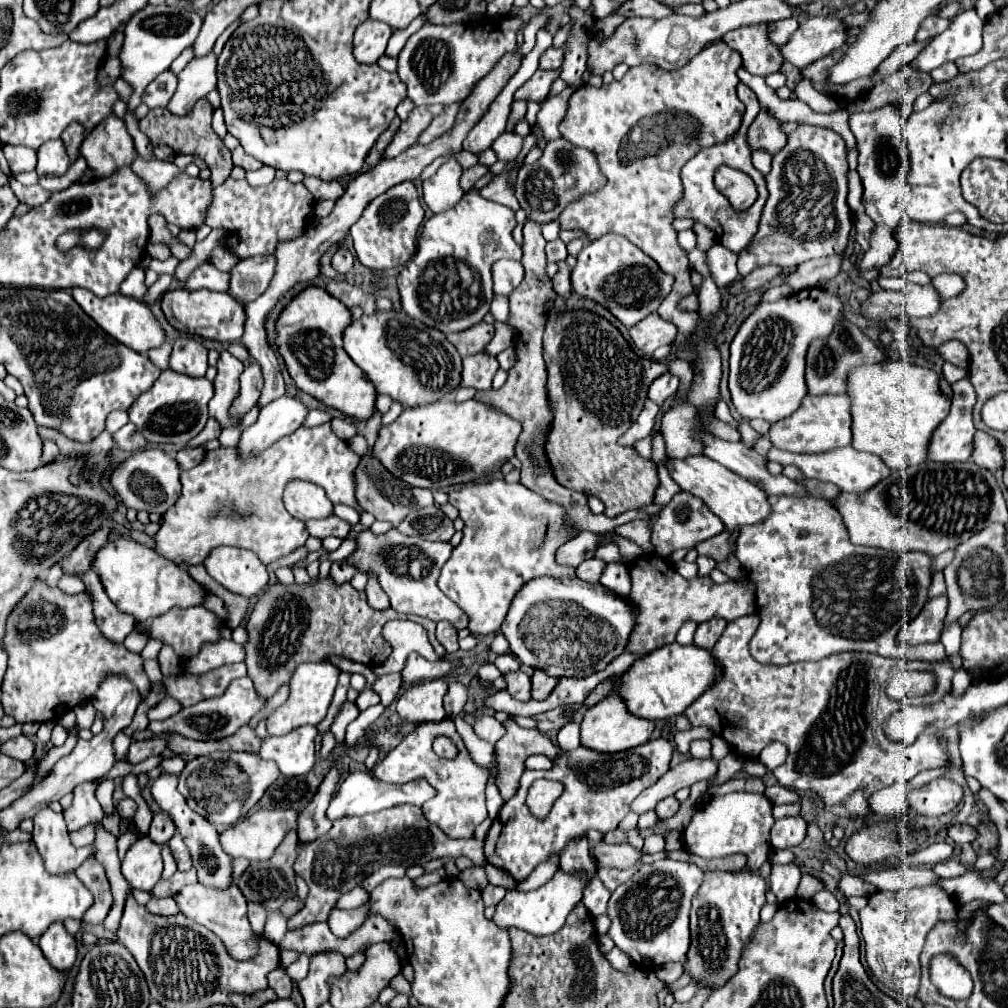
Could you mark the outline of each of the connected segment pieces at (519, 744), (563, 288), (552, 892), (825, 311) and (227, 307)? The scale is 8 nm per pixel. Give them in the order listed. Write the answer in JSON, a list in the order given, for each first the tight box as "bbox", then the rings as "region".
[{"bbox":[497,721,559,799],"region":[[[515,721],[505,723],[507,733],[497,741],[497,787],[503,799],[511,799],[519,789],[519,779],[525,771],[525,759],[535,753],[543,753],[549,759],[559,755],[555,747],[543,733],[537,729],[523,729]]]},{"bbox":[553,261,571,297],"region":[[[557,261],[557,265],[559,265],[559,271],[553,277],[553,289],[557,295],[569,297],[571,295],[571,269],[565,261]]]},{"bbox":[493,869,585,935],"region":[[[561,869],[553,875],[551,881],[547,881],[545,885],[541,885],[535,891],[529,893],[521,893],[521,891],[509,891],[503,901],[497,905],[497,911],[493,915],[493,923],[497,927],[509,929],[509,927],[517,927],[523,929],[531,935],[551,935],[557,933],[563,925],[567,915],[571,913],[571,909],[579,903],[581,899],[581,891],[585,889],[585,879],[579,875],[567,875]]]},{"bbox":[729,287,843,423],"region":[[[823,287],[803,289],[775,303],[761,301],[743,321],[731,343],[729,391],[739,415],[743,419],[761,417],[769,423],[777,423],[795,413],[807,395],[807,345],[811,345],[813,339],[827,339],[843,319],[843,303],[839,295]]]},{"bbox":[161,289,245,343],"region":[[[175,289],[163,295],[161,309],[165,313],[165,319],[177,331],[185,331],[191,335],[199,335],[203,339],[219,341],[219,343],[233,343],[233,341],[239,341],[239,337],[243,337],[245,307],[229,293],[217,293],[207,289],[199,289],[199,291]]]}]

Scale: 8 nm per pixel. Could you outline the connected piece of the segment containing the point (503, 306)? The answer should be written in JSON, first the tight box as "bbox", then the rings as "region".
{"bbox":[489,295,509,321],"region":[[[495,295],[493,301],[491,301],[489,313],[495,317],[495,321],[507,321],[507,317],[509,317],[509,301],[505,297]]]}

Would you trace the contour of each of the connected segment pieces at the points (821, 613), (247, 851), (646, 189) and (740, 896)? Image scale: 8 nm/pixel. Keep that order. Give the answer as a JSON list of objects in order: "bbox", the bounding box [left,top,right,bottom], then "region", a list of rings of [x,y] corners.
[{"bbox":[735,497,945,665],"region":[[[769,497],[771,503],[771,517],[759,525],[747,525],[739,531],[739,539],[737,539],[737,549],[735,549],[735,557],[741,561],[747,577],[751,581],[755,581],[757,585],[757,613],[761,615],[761,625],[755,631],[753,639],[751,639],[751,655],[758,659],[761,663],[777,663],[777,665],[789,665],[789,663],[797,663],[797,661],[819,661],[827,655],[833,653],[841,653],[841,651],[869,651],[869,653],[877,653],[881,657],[899,657],[899,659],[919,659],[919,661],[943,661],[945,657],[945,647],[941,643],[933,643],[933,645],[919,645],[919,647],[911,647],[905,649],[899,645],[897,641],[897,633],[909,623],[913,621],[919,611],[923,609],[925,601],[927,601],[927,589],[931,583],[931,557],[927,557],[925,553],[891,553],[885,549],[875,549],[875,547],[861,547],[861,545],[853,545],[849,541],[849,533],[843,525],[843,517],[841,513],[835,509],[835,505],[827,499],[817,499],[817,497],[809,497],[809,499],[795,499],[795,497]]]},{"bbox":[221,807,299,861],"region":[[[275,807],[275,809],[259,809],[251,813],[249,817],[243,817],[237,821],[237,825],[229,827],[227,831],[221,833],[221,845],[231,857],[245,857],[249,861],[267,861],[283,841],[283,837],[297,827],[297,817],[299,811],[289,809],[289,807]]]},{"bbox":[559,41,743,349],"region":[[[717,41],[717,43],[711,43],[707,49],[703,49],[697,57],[693,57],[689,65],[677,71],[663,71],[655,65],[633,67],[625,73],[621,81],[613,81],[611,85],[603,85],[599,89],[583,85],[581,89],[577,89],[569,99],[567,117],[559,125],[561,137],[567,139],[571,145],[591,151],[597,157],[601,173],[607,177],[607,183],[603,185],[603,189],[589,193],[581,197],[579,201],[573,201],[571,205],[567,205],[567,209],[559,215],[561,229],[583,229],[591,239],[597,239],[599,235],[605,235],[605,233],[623,235],[631,243],[635,243],[643,253],[653,257],[663,271],[675,277],[673,291],[661,303],[657,313],[679,327],[679,335],[675,339],[675,345],[679,349],[689,347],[699,323],[697,313],[685,313],[677,309],[677,301],[693,291],[691,281],[689,281],[687,253],[679,247],[677,233],[671,227],[673,205],[683,193],[679,171],[703,147],[723,143],[737,133],[743,119],[743,103],[739,101],[735,93],[735,87],[739,83],[737,69],[741,65],[743,61],[739,53],[733,51],[727,43]]]},{"bbox":[683,871,767,991],"region":[[[707,871],[705,873],[703,885],[697,891],[697,895],[693,897],[691,945],[687,951],[687,961],[683,965],[683,969],[691,977],[691,981],[697,981],[699,987],[709,987],[715,991],[737,973],[737,969],[739,969],[737,963],[741,959],[741,951],[749,943],[755,927],[759,925],[759,911],[765,905],[765,893],[767,893],[767,885],[759,873],[753,873],[753,871],[739,871],[739,873]]]}]

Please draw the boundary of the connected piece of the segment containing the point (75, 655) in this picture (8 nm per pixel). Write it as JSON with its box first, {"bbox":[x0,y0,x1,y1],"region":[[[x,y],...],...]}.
{"bbox":[1,577,151,723],"region":[[[41,577],[35,579],[35,587],[31,589],[31,593],[25,593],[25,597],[19,601],[19,605],[15,605],[15,609],[7,617],[3,647],[9,657],[9,667],[3,679],[1,707],[5,715],[11,715],[17,723],[47,723],[61,719],[75,705],[91,699],[97,693],[101,681],[113,673],[125,675],[137,687],[141,699],[147,697],[147,693],[151,691],[151,683],[143,671],[141,655],[129,653],[121,643],[111,643],[105,637],[101,637],[99,629],[95,627],[93,605],[89,595],[63,593],[61,589],[47,585]]]}

